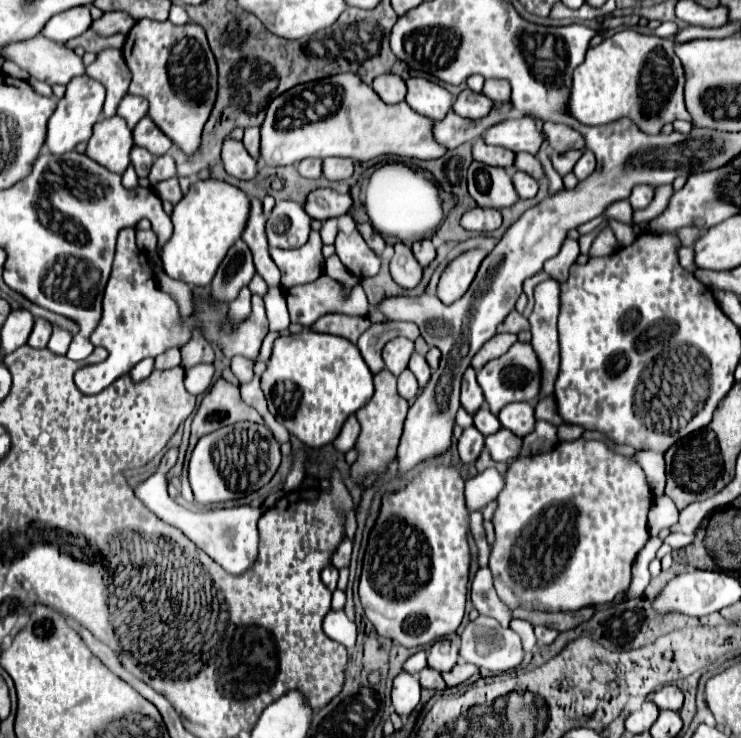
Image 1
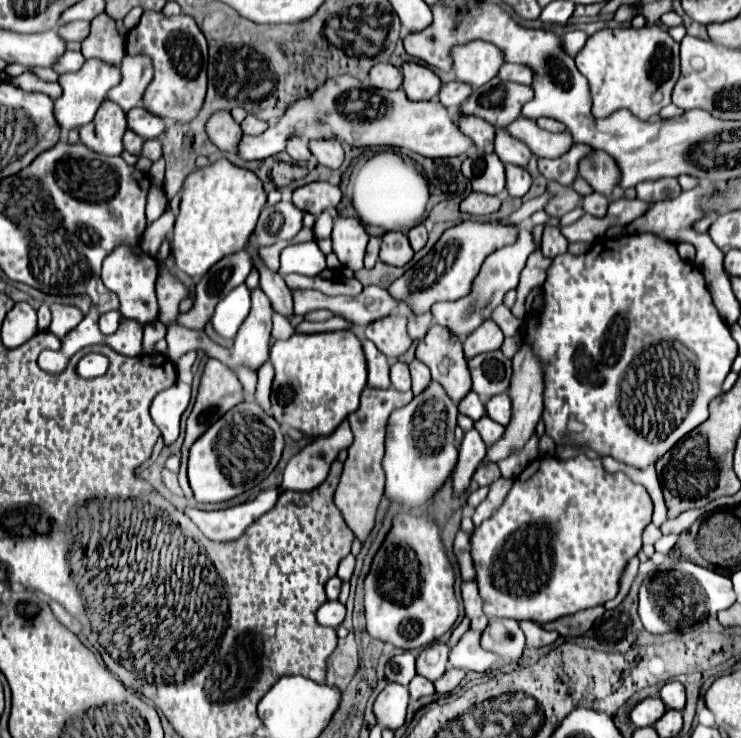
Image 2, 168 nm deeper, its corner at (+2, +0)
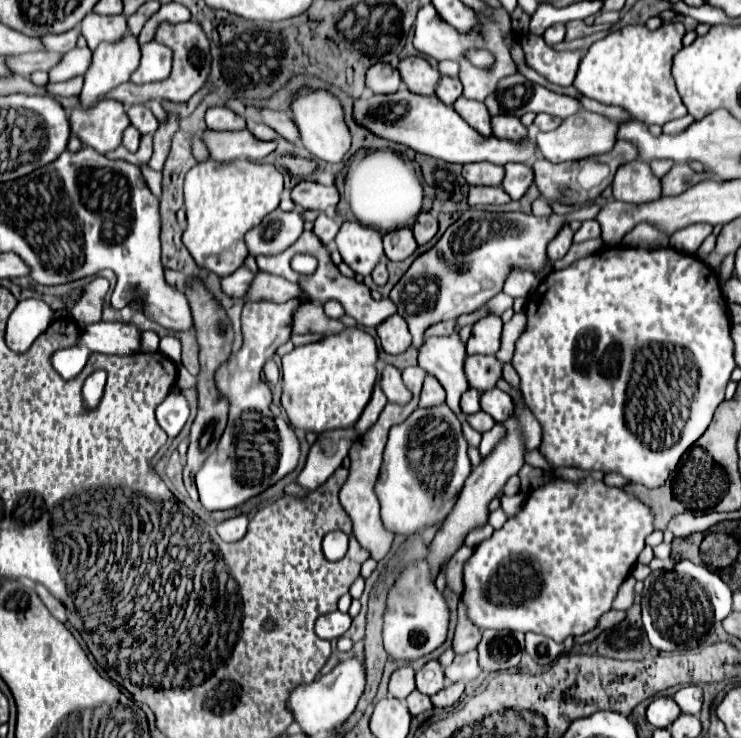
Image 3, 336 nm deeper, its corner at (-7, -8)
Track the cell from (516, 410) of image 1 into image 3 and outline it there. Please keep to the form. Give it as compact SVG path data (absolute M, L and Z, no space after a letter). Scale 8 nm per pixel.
M493 388L481 394L481 410L491 414L495 422L505 422L513 414L513 400L499 388Z

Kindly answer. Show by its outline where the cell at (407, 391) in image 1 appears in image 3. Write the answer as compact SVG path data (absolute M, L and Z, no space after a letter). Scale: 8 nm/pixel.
M411 366L411 368L403 370L403 382L413 392L413 396L417 396L421 392L423 378L425 378L425 372L419 366Z

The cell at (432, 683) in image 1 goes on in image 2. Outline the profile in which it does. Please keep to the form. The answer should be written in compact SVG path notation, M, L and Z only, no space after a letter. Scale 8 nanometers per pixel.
M414 676L412 682L410 682L410 686L408 686L408 690L410 690L410 698L412 698L412 700L418 700L420 696L430 696L430 694L434 694L432 682L426 680L426 678L422 678L422 676Z

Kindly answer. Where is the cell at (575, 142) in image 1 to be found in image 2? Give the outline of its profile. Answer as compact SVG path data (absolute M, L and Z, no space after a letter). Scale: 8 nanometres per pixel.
M538 118L536 124L540 128L544 128L544 130L550 130L550 132L562 132L562 130L566 130L566 126L562 122L554 120L554 118Z

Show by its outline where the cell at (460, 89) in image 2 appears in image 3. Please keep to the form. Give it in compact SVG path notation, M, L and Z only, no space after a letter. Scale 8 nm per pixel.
M443 76L435 94L437 94L437 96L439 96L439 100L443 100L447 106L453 106L453 104L455 104L455 100L463 94L463 84L461 84L461 80L459 80L459 78Z

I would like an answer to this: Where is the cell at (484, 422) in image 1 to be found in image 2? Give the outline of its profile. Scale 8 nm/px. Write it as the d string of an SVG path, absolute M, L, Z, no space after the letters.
M468 392L468 394L460 400L458 410L460 410L460 414L464 414L464 416L468 416L468 418L472 418L472 420L478 420L478 418L482 418L482 416L486 414L486 408L484 408L484 404L482 404L482 400L478 398L476 392Z

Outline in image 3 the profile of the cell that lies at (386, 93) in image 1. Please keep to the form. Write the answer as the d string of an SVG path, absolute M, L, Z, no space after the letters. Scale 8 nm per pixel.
M376 62L367 70L367 88L375 94L393 94L401 86L401 74L386 62Z

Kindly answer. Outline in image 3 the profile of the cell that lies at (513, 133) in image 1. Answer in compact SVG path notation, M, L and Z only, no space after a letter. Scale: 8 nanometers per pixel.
M577 112L569 116L555 132L539 132L535 136L537 148L543 158L549 162L567 162L567 160L583 160L589 156L597 156L609 152L615 146L615 122L593 114L593 112Z

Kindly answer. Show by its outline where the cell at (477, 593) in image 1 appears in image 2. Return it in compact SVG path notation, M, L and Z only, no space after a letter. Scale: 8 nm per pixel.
M464 582L460 586L460 594L462 594L462 602L464 602L464 614L470 620L470 628L484 630L488 618L482 612L482 600L480 600L476 582Z

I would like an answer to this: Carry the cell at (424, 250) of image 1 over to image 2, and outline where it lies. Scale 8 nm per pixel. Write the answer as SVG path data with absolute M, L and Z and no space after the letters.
M418 224L418 226L410 228L408 238L410 238L410 246L414 248L414 252L418 252L418 250L420 250L420 248L426 244L426 240L428 240L428 234L426 234L424 224Z

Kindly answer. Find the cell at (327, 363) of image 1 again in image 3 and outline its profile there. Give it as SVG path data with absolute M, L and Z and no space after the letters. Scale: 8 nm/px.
M345 328L319 342L293 348L283 356L281 404L293 428L327 432L355 426L365 410L377 380L377 344L361 328Z

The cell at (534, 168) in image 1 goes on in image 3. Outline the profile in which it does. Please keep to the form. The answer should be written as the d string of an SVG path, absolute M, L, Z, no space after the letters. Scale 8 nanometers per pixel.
M497 116L491 120L493 136L499 140L511 140L511 142L523 142L527 138L527 128L521 124L519 118L513 116Z

